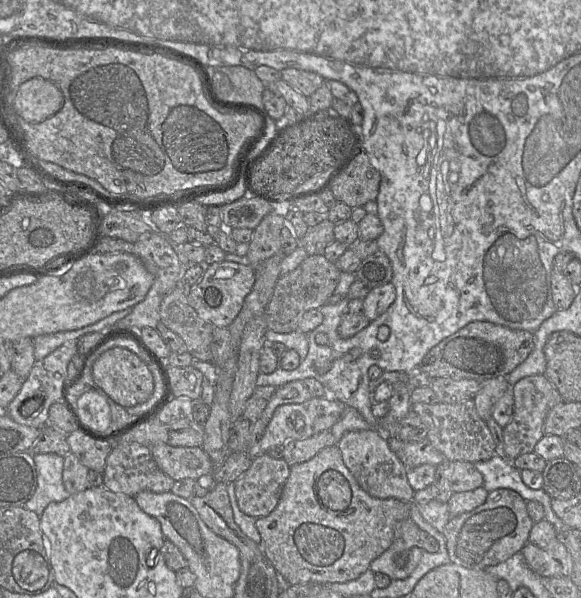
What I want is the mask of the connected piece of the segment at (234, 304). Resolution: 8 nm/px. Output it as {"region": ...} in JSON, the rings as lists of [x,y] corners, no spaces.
{"region":[[[215,262],[208,265],[203,277],[187,290],[187,300],[204,321],[228,328],[240,313],[255,280],[255,269],[249,263]]]}

